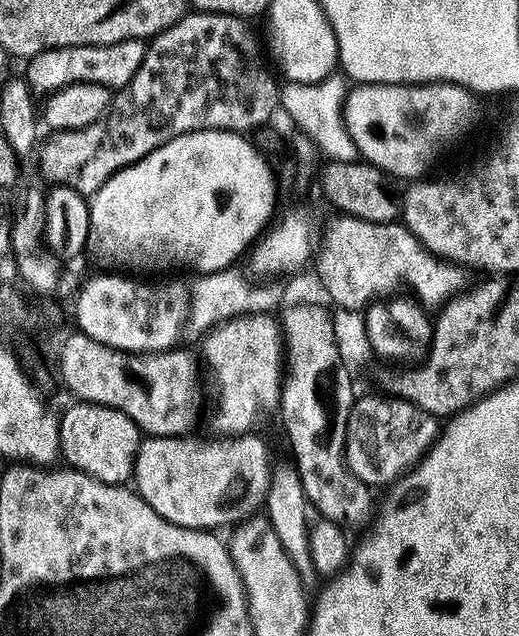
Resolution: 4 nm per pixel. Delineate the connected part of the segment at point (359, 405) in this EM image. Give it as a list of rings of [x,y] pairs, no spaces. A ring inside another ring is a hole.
[[[357,396],[348,416],[348,434],[344,440],[344,460],[350,471],[370,487],[391,486],[421,461],[442,432],[441,422],[430,411],[400,397]]]

